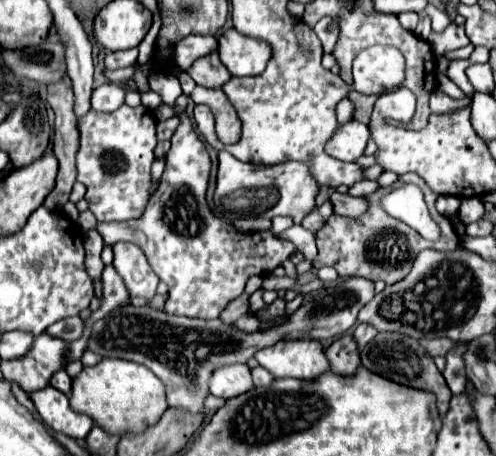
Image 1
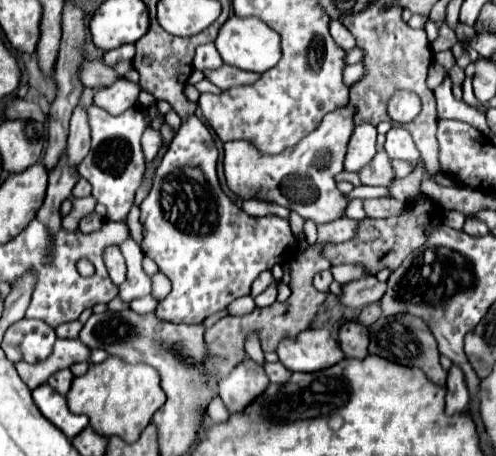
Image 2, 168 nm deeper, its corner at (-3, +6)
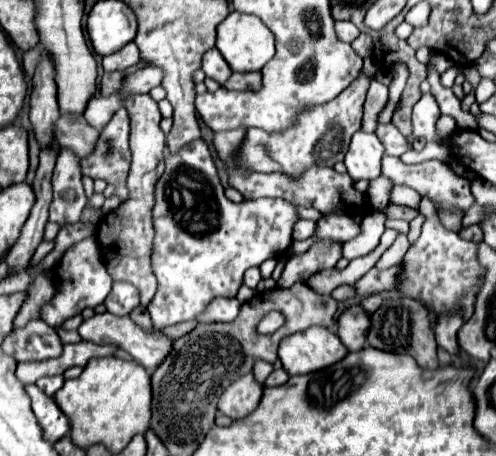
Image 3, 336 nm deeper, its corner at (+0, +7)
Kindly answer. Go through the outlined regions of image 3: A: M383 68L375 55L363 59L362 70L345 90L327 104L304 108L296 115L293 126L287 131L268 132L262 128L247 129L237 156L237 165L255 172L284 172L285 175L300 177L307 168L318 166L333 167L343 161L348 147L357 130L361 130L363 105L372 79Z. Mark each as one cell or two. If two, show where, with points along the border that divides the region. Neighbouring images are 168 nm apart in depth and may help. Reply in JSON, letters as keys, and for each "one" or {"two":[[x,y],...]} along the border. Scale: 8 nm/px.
{"A":"one"}

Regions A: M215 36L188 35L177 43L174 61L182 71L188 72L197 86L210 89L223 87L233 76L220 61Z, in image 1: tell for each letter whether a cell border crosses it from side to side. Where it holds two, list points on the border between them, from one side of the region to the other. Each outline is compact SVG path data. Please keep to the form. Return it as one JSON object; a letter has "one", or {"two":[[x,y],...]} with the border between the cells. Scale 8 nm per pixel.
{"A":{"two":[[216,50],[198,58],[187,69],[188,71]]}}

